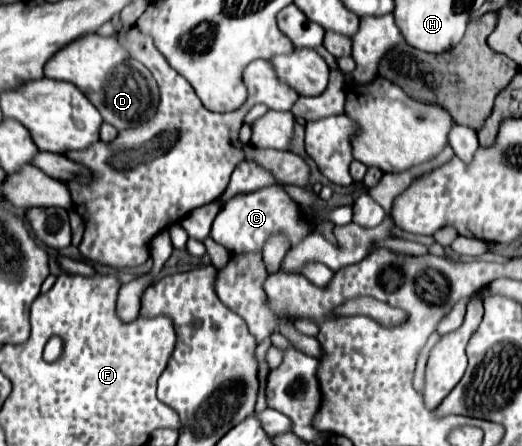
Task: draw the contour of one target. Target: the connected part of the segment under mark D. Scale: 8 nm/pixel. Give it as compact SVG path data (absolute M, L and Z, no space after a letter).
M89 34L81 40L75 40L73 44L69 44L69 48L57 52L57 56L53 56L53 60L49 60L49 64L45 64L45 76L53 78L53 80L65 80L65 82L73 82L77 88L81 88L81 92L93 102L97 104L97 110L101 112L103 120L113 124L119 130L131 128L139 122L149 120L159 104L159 90L157 90L157 82L153 78L153 74L137 60L133 60L117 42L115 36L99 36L99 34Z

